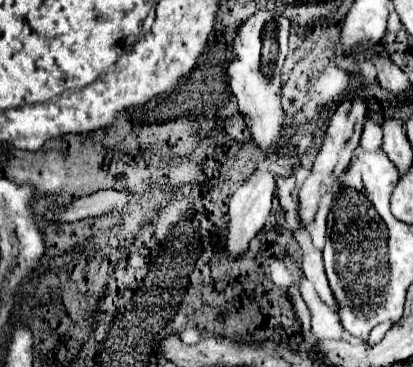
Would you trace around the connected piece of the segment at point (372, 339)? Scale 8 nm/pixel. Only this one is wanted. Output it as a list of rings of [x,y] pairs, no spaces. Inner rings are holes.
[[[386,321],[375,326],[370,332],[368,343],[373,345],[381,341],[386,332],[394,325],[392,321]]]

